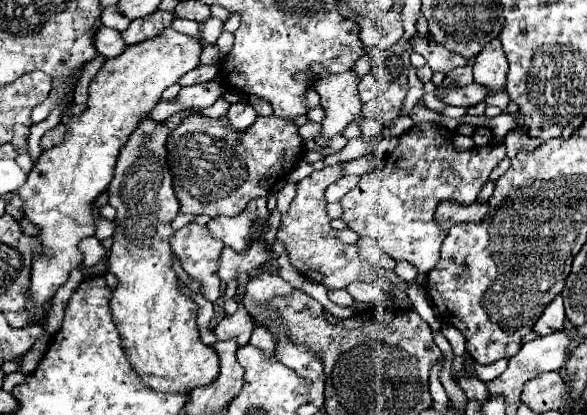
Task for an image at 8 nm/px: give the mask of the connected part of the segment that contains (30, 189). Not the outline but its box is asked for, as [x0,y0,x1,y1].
[18,28,202,324]

